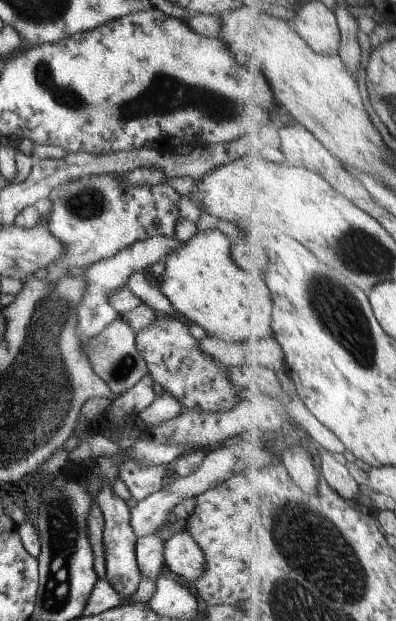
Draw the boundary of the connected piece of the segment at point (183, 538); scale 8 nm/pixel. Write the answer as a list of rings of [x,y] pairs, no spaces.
[[[173,522],[164,532],[164,566],[170,574],[194,582],[205,571],[205,558],[200,547],[185,531],[183,522]]]

